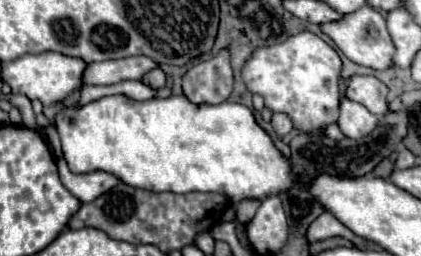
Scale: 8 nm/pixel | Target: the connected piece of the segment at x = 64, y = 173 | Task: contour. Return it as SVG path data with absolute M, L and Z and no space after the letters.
M65 160L57 162L59 166L59 174L61 174L61 182L63 186L77 196L81 202L93 202L95 198L99 198L101 194L109 192L119 180L109 174L109 172L89 172L89 174L73 174L67 168Z

